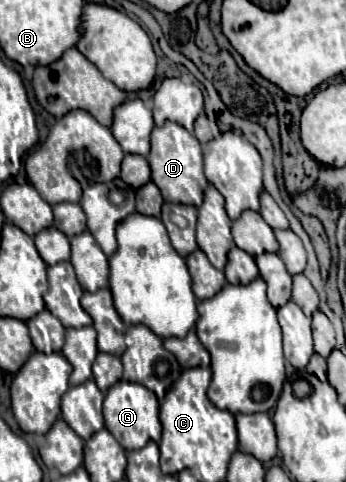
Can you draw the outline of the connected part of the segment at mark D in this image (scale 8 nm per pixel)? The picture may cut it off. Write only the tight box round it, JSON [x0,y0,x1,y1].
[147,124,207,206]

